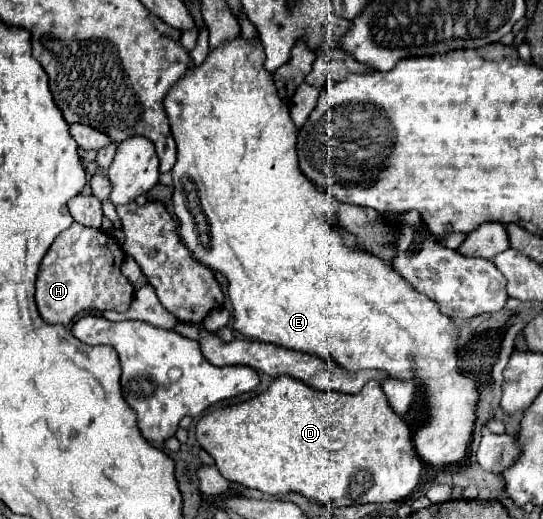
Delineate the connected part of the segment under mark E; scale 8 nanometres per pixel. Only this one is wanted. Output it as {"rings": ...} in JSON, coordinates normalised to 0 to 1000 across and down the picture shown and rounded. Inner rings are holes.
{"rings":[[[448,73],[418,81],[407,92],[385,100],[381,116],[370,127],[348,131],[344,143],[326,158],[326,166],[304,189],[304,216],[315,231],[315,254],[319,254],[319,266],[326,274],[326,312],[315,328],[315,335],[319,335],[319,362],[322,362],[319,405],[322,405],[326,428],[330,428],[330,455],[337,459],[341,474],[355,486],[355,493],[370,509],[407,524],[418,536],[418,543],[422,543],[418,570],[422,570],[425,590],[429,590],[433,636],[440,636],[455,651],[473,651],[481,659],[499,659],[499,663],[554,674],[554,678],[576,678],[576,682],[595,686],[599,694],[628,701],[643,713],[694,709],[694,713],[709,713],[720,728],[768,736],[772,744],[779,744],[785,784],[783,821],[775,821],[761,840],[761,855],[764,855],[768,875],[797,898],[820,898],[820,890],[853,886],[853,879],[860,875],[864,855],[871,848],[871,832],[875,832],[875,809],[878,809],[875,794],[878,794],[882,759],[875,751],[875,736],[867,736],[867,728],[853,724],[845,713],[845,701],[838,690],[838,682],[842,682],[842,632],[838,632],[834,617],[827,617],[820,605],[808,601],[808,593],[797,578],[764,563],[713,505],[705,505],[702,497],[694,497],[683,486],[643,482],[632,470],[628,455],[613,443],[613,432],[606,428],[606,420],[621,405],[621,385],[610,382],[606,374],[595,374],[591,366],[584,366],[562,343],[562,335],[551,328],[547,293],[543,293],[543,239],[532,224],[532,208],[517,197],[517,189],[510,181],[503,146],[484,131],[484,116],[488,112],[484,112],[481,85],[466,89]]]}

